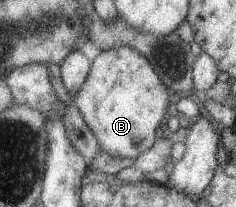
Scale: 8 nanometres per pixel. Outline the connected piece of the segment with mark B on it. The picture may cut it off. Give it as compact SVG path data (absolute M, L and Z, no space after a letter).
M128 46L109 49L92 55L92 67L81 91L71 97L62 81L61 67L57 63L47 63L50 83L57 91L56 96L66 105L75 103L83 120L93 131L101 152L117 159L136 159L155 144L156 129L165 114L173 110L169 101L168 88L149 61L137 49Z

